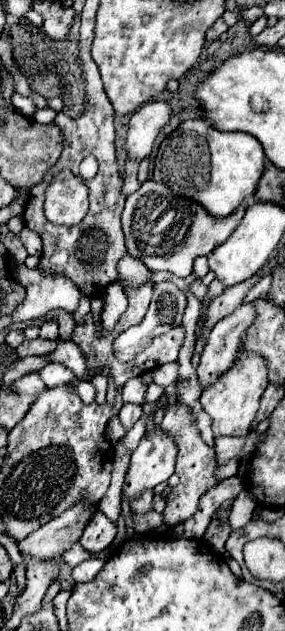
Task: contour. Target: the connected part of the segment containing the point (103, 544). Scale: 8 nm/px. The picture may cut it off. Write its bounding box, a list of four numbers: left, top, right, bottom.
[79,511,117,553]

